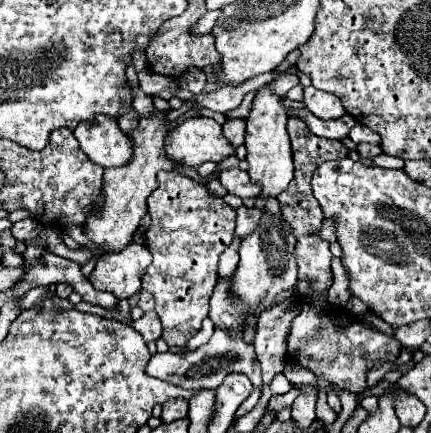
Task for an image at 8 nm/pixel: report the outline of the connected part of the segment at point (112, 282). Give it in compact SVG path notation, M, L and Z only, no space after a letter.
M133 242L121 252L111 252L99 258L89 280L97 290L107 290L123 300L141 290L141 276L149 264L149 248Z

